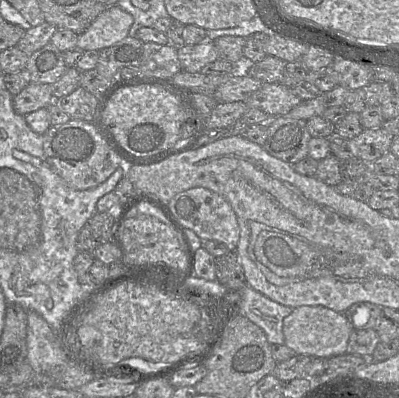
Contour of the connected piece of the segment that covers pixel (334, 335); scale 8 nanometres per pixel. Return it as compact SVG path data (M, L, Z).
M300 306L283 320L284 344L295 354L330 358L348 352L348 343L353 326L344 312L337 312L324 306Z

